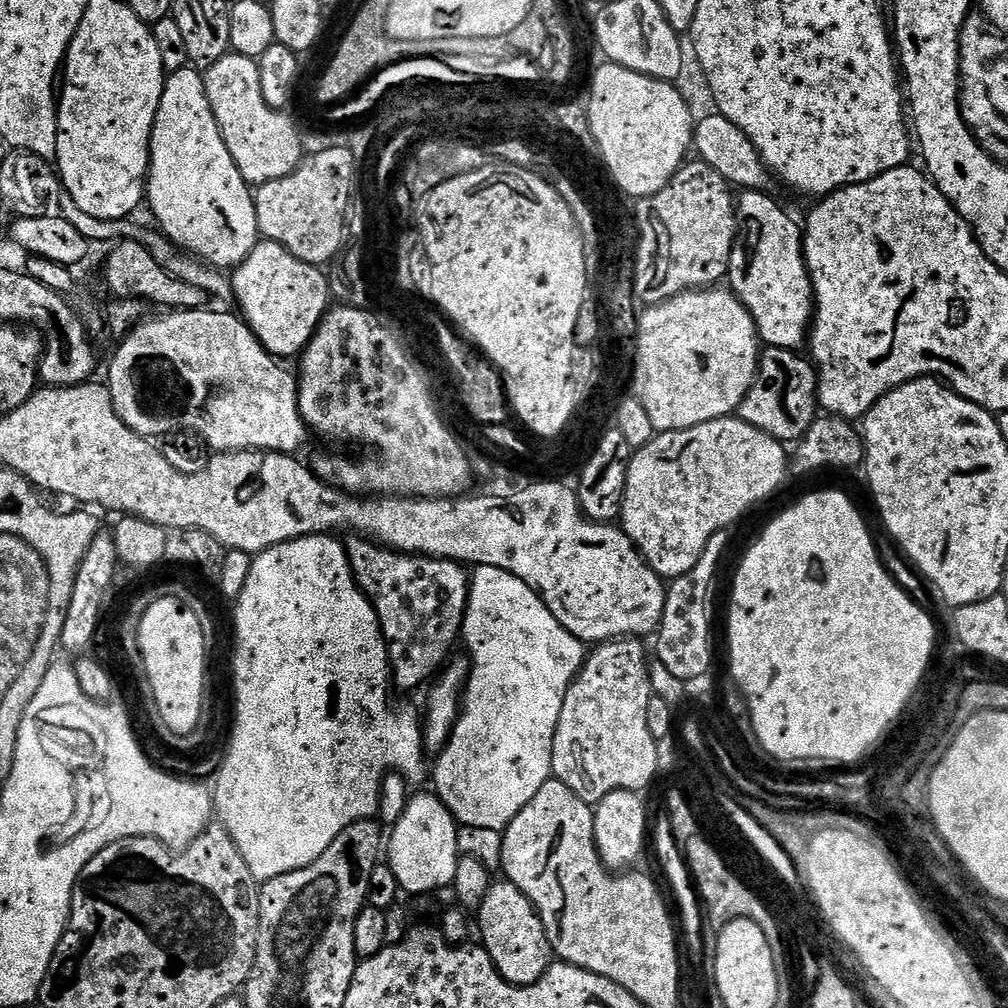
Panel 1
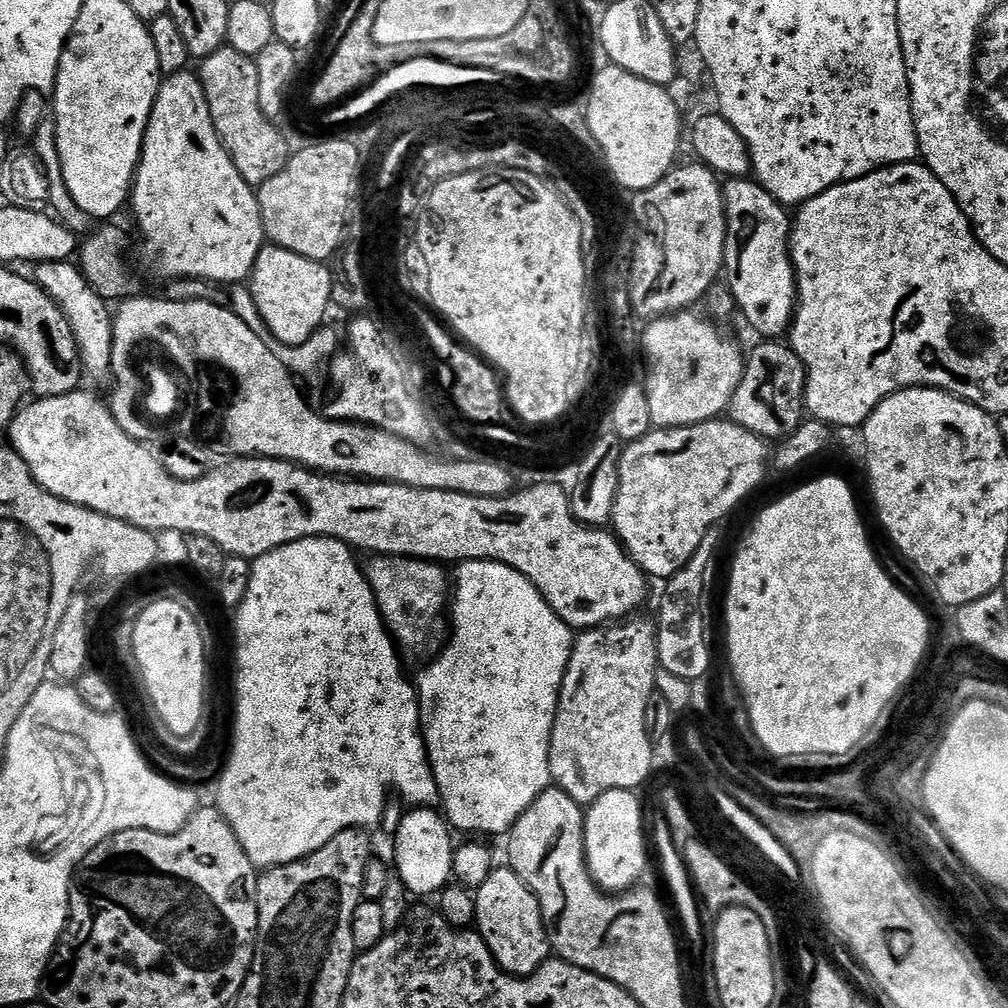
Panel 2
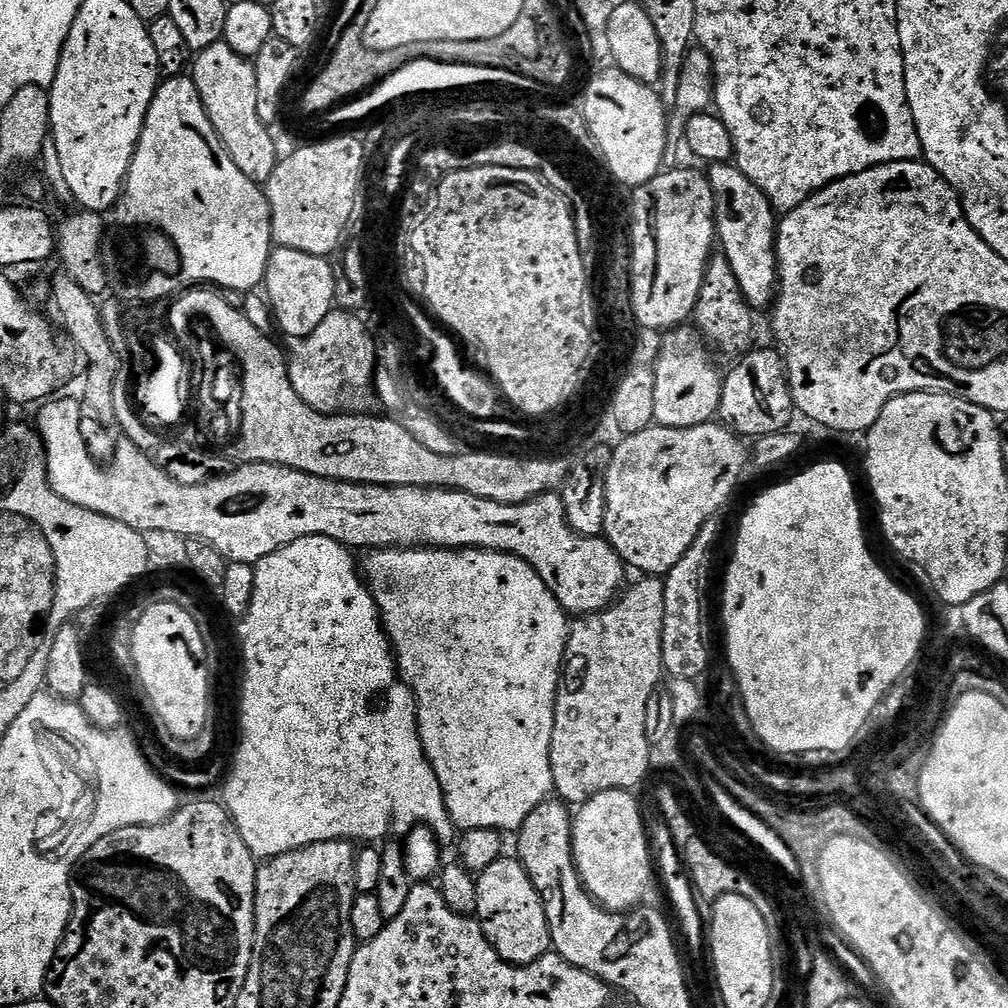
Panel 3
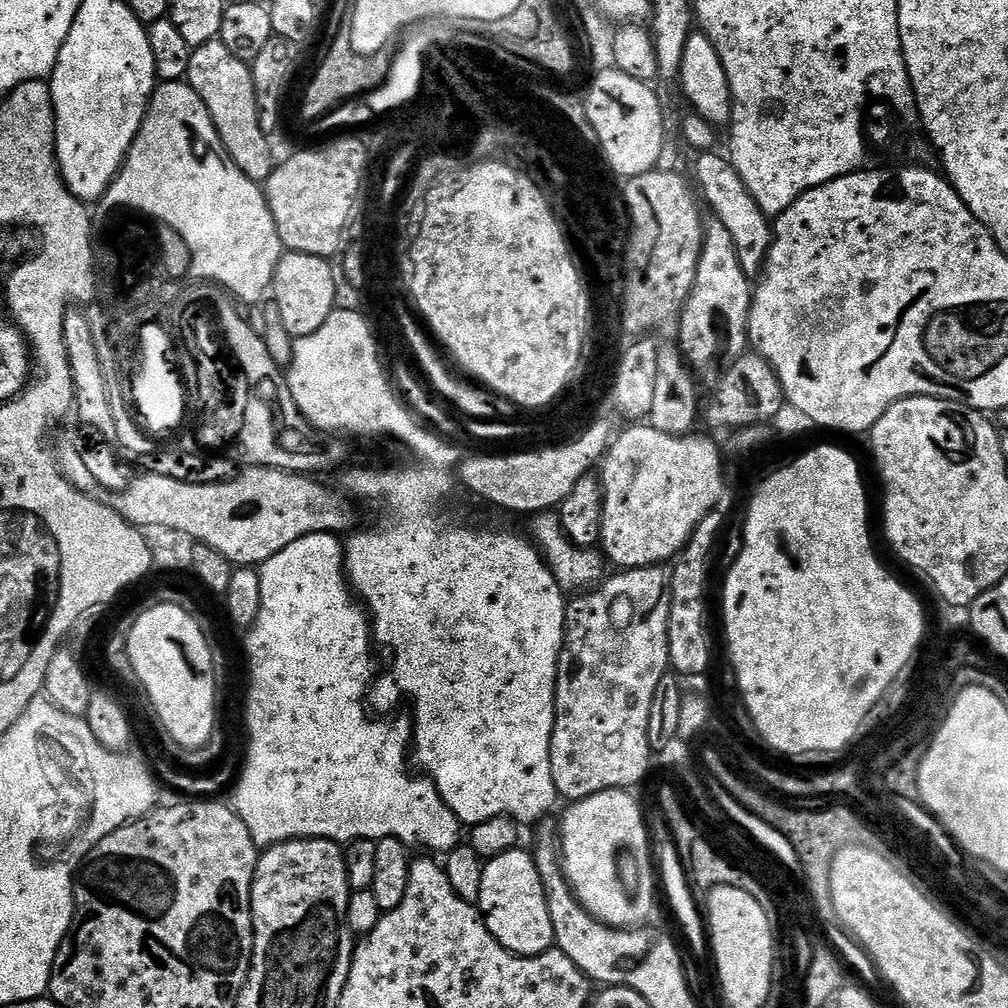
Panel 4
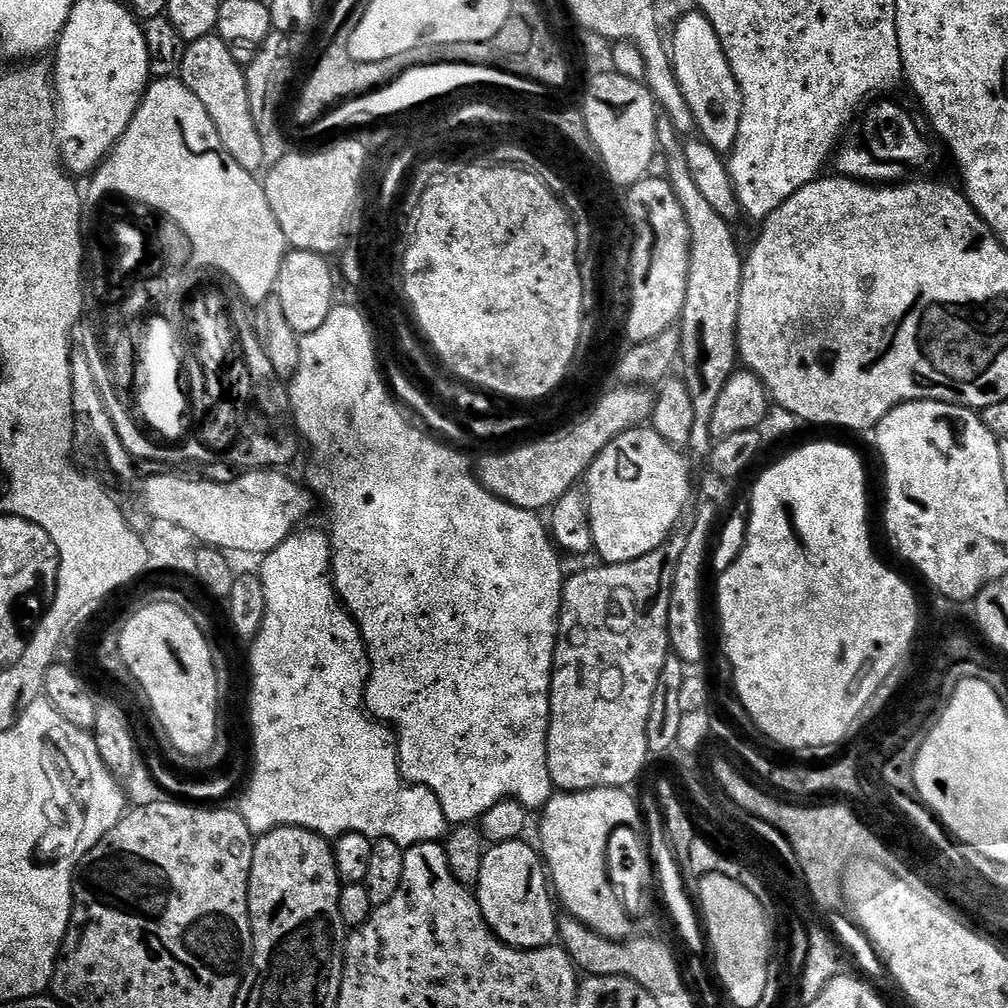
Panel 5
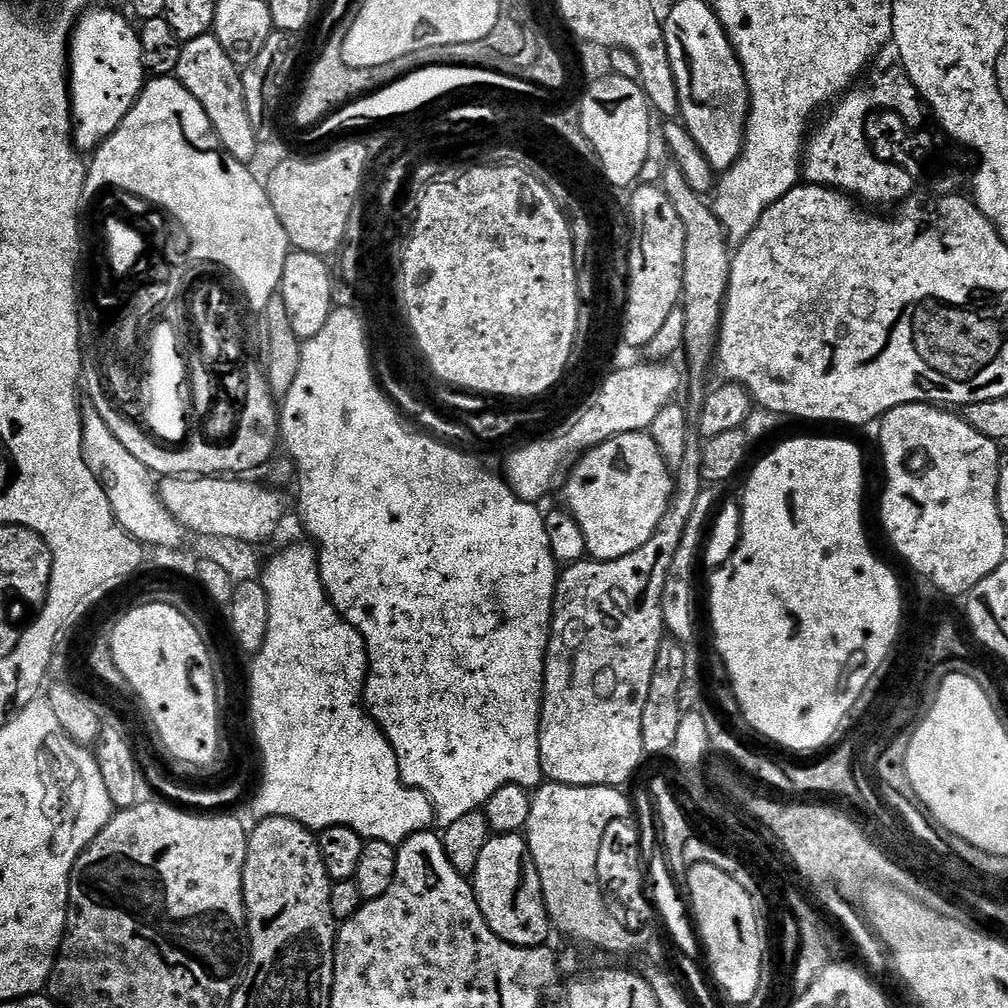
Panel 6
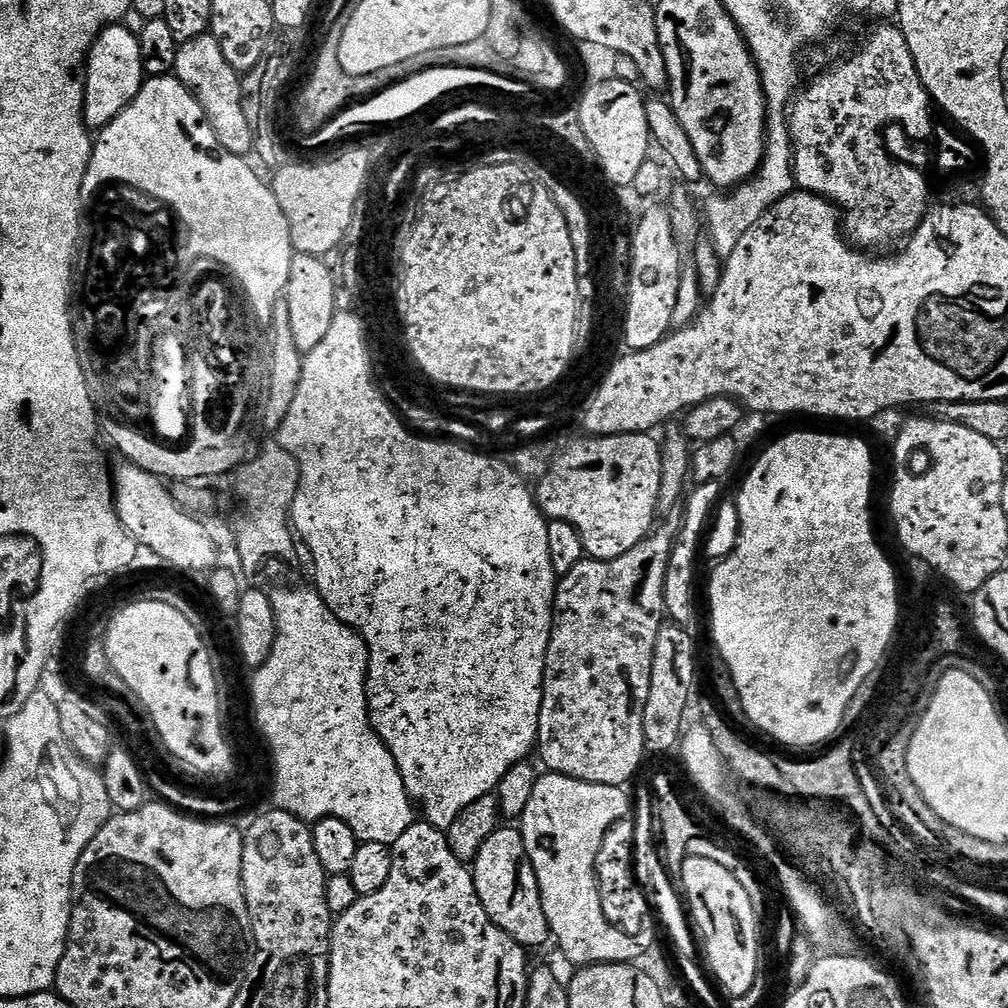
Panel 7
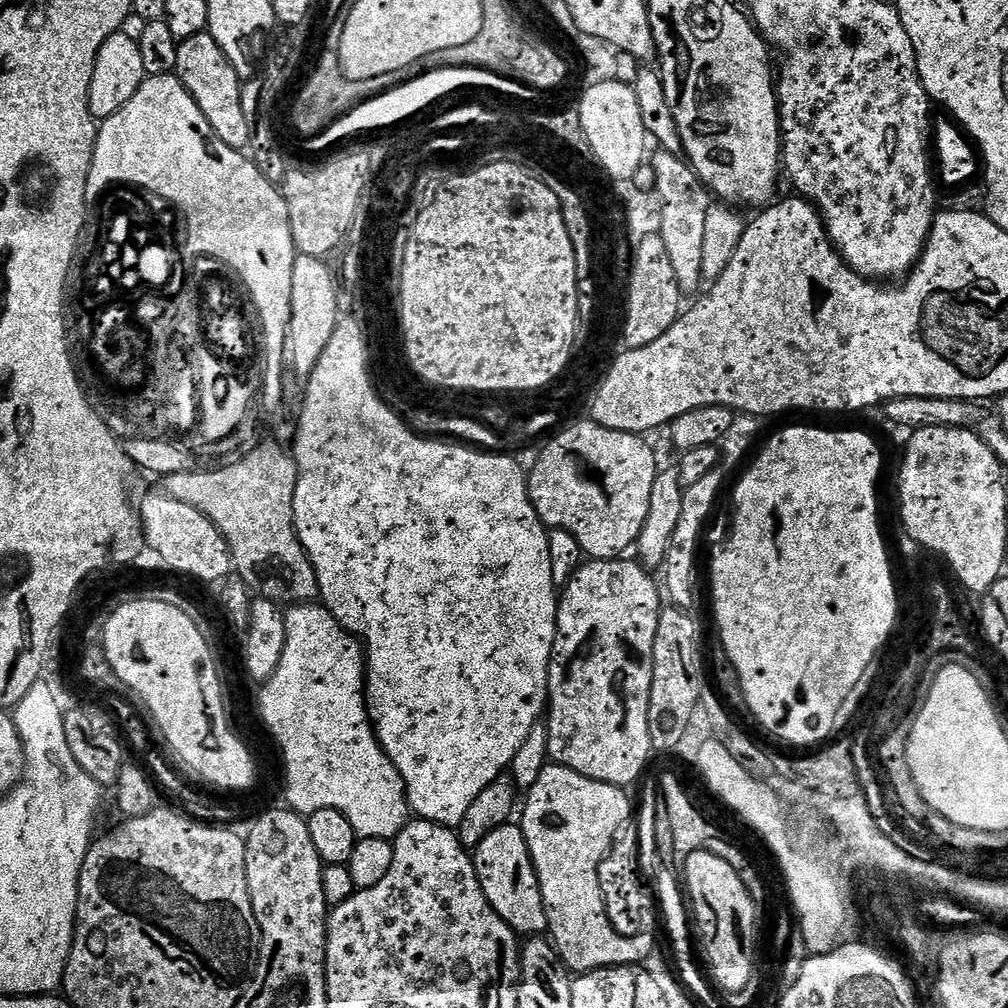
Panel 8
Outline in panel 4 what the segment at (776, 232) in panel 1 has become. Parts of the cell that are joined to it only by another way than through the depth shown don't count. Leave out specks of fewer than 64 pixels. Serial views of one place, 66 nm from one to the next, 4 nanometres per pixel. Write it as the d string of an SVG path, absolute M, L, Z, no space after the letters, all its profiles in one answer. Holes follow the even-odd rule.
M704 150L699 153L700 156L696 160L696 180L694 176L694 184L702 193L702 200L705 205L712 207L711 215L715 219L721 220L726 226L726 230L730 232L730 238L734 240L734 250L738 252L738 262L742 264L742 270L750 278L759 277L764 263L764 257L768 254L768 247L772 244L773 225L770 223L769 217L765 216L764 211L758 206L758 202L746 190L746 186L742 182L742 178L736 173L736 168L732 164L731 159L719 156L719 151Z

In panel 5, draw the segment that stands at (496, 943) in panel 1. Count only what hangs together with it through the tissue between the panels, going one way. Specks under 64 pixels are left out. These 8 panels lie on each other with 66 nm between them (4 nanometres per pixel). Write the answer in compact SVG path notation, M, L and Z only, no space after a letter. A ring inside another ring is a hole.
M523 839L503 840L500 844L491 845L485 851L482 874L478 874L474 895L480 903L484 921L492 927L492 932L501 942L512 948L547 948L558 936L557 905L550 891L550 877L541 853L533 845L532 849L530 845L524 843Z

